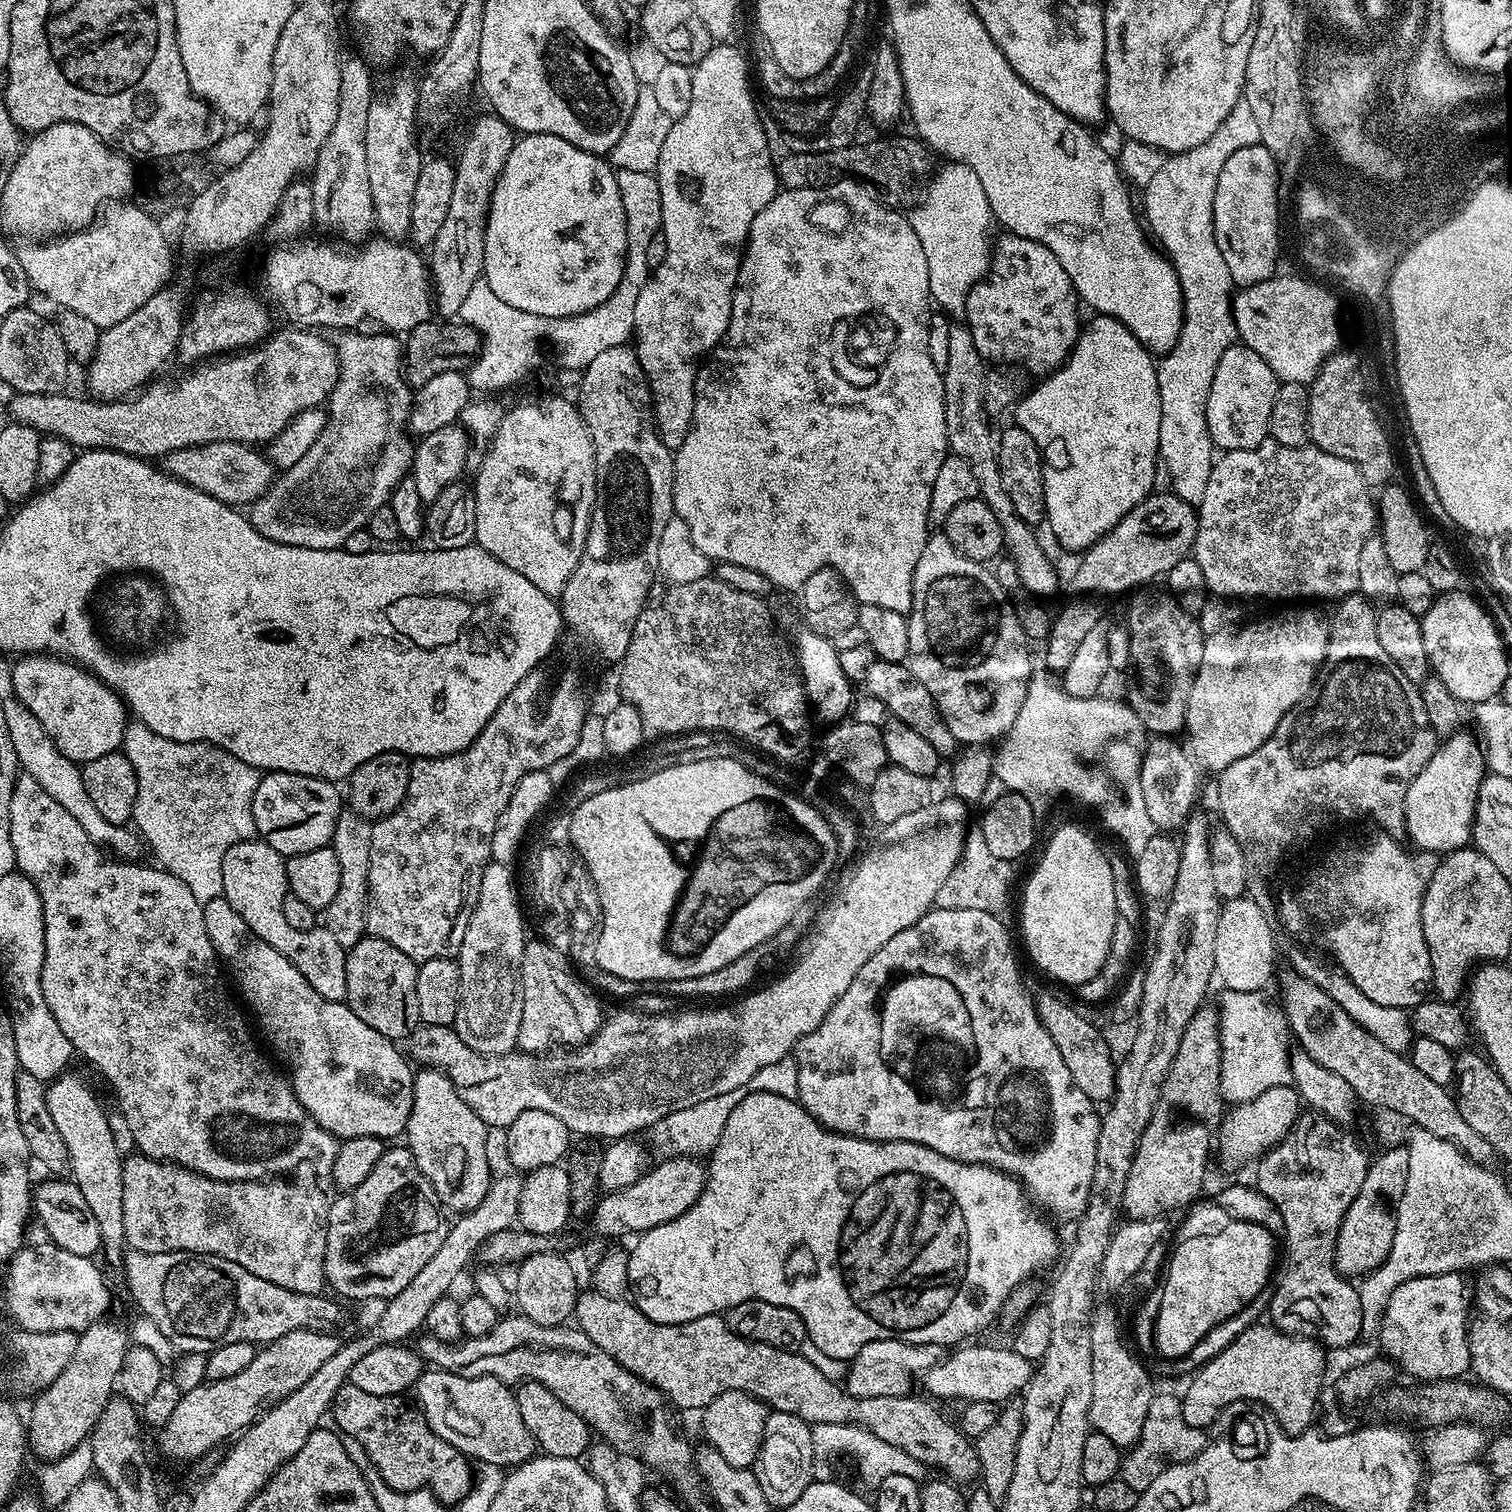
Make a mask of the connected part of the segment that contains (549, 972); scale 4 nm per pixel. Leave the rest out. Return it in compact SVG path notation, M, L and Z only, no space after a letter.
M532 939L525 943L522 954L522 1026L518 1026L516 1039L519 1051L544 1054L553 1047L551 1044L555 1040L561 1040L564 1046L576 1046L597 1032L602 1023L600 1004L587 987L584 989L580 985L579 979L581 977L574 971L572 961L555 943Z

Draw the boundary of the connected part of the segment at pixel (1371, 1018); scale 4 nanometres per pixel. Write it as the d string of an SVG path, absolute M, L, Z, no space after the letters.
M1300 948L1293 950L1289 967L1299 976L1314 982L1322 990L1326 990L1326 994L1330 994L1330 998L1334 998L1334 1002L1338 1002L1338 1006L1342 1006L1342 1010L1346 1010L1346 1014L1350 1014L1350 1018L1354 1018L1365 1030L1374 1034L1374 1038L1378 1038L1378 1042L1382 1042L1382 1046L1390 1046L1390 1050L1401 1054L1407 1053L1411 1049L1414 1033L1409 1009L1398 1006L1378 1006L1378 1002L1366 998L1366 994L1362 994L1362 990L1358 990L1358 986L1354 986L1354 982L1344 972L1334 968L1332 970L1326 964L1319 964L1310 953L1303 952Z

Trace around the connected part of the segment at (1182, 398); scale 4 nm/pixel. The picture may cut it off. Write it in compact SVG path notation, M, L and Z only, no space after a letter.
M1241 102L1226 114L1226 122L1222 122L1202 146L1169 155L1162 170L1158 170L1158 174L1154 174L1142 188L1143 219L1176 267L1184 295L1184 321L1176 344L1159 357L1156 365L1158 394L1162 402L1159 459L1163 471L1165 468L1172 479L1171 491L1193 506L1199 506L1202 494L1206 494L1206 482L1210 482L1214 463L1214 445L1206 426L1210 382L1214 382L1218 358L1222 358L1229 346L1238 340L1232 275L1230 266L1226 266L1226 258L1222 258L1222 250L1218 250L1214 230L1214 190L1218 186L1218 174L1222 174L1222 166L1226 166L1226 158L1242 150L1242 146L1259 143L1257 119L1250 106Z

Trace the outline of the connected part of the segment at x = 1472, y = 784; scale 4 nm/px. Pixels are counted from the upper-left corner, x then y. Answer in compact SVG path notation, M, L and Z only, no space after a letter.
M1459 730L1445 739L1437 747L1430 762L1426 762L1422 774L1418 774L1418 778L1414 778L1414 782L1408 784L1404 803L1404 826L1407 839L1412 839L1421 853L1447 854L1459 848L1469 847L1472 839L1472 823L1476 813L1476 799L1480 793L1480 783L1484 781L1486 775L1481 741L1471 731L1469 732Z

